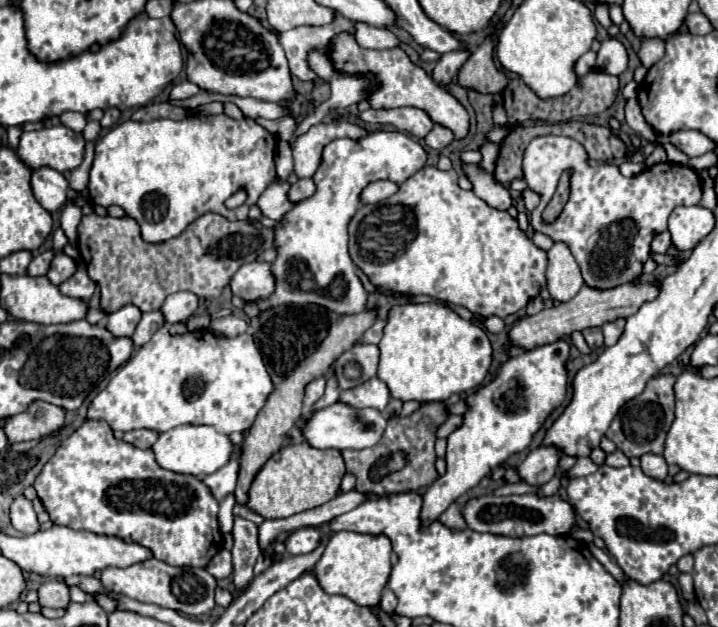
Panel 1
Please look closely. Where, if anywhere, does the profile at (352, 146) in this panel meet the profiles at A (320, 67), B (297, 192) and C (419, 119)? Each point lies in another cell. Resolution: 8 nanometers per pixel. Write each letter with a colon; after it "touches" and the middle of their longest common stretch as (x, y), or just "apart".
A: apart
B: touches (309, 194)
C: touches (407, 132)

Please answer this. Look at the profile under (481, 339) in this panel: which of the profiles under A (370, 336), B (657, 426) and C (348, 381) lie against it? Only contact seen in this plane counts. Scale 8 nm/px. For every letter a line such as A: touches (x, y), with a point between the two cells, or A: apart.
A: touches (383, 332)
B: apart
C: touches (378, 359)

